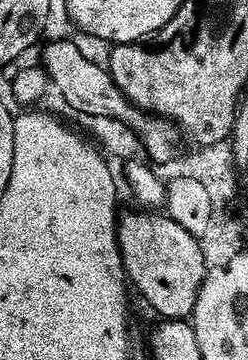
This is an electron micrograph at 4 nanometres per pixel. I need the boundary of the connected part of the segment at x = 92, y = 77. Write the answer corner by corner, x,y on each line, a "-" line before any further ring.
71,39
49,41
42,54
42,66
53,84
60,90
65,102
75,110
78,116
106,116
109,119
123,121
142,142
142,149
150,153
149,161
154,164
166,164
179,153
178,145
184,142
184,135
173,122
160,118
157,114
145,114
139,106
129,102
114,83
109,69
105,65
97,66
92,59

